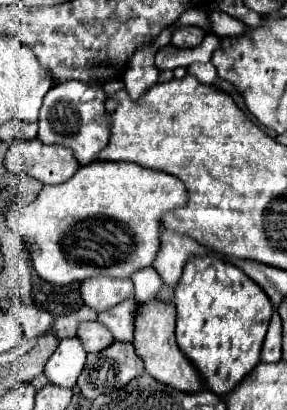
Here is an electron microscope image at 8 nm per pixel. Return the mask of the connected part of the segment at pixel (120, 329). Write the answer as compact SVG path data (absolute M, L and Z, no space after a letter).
M126 299L126 301L114 305L112 309L100 311L98 321L110 329L110 333L114 335L116 341L132 343L132 335L134 335L132 323L134 323L136 309L138 309L138 303L134 299Z

